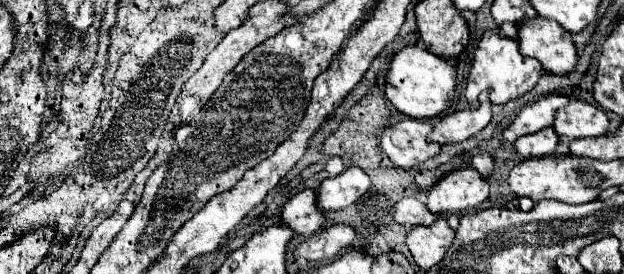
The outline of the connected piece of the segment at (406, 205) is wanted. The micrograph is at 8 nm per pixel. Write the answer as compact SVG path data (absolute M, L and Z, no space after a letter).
M405 197L395 205L393 219L401 225L413 227L413 225L431 225L435 221L435 215L429 213L423 201L417 197Z

